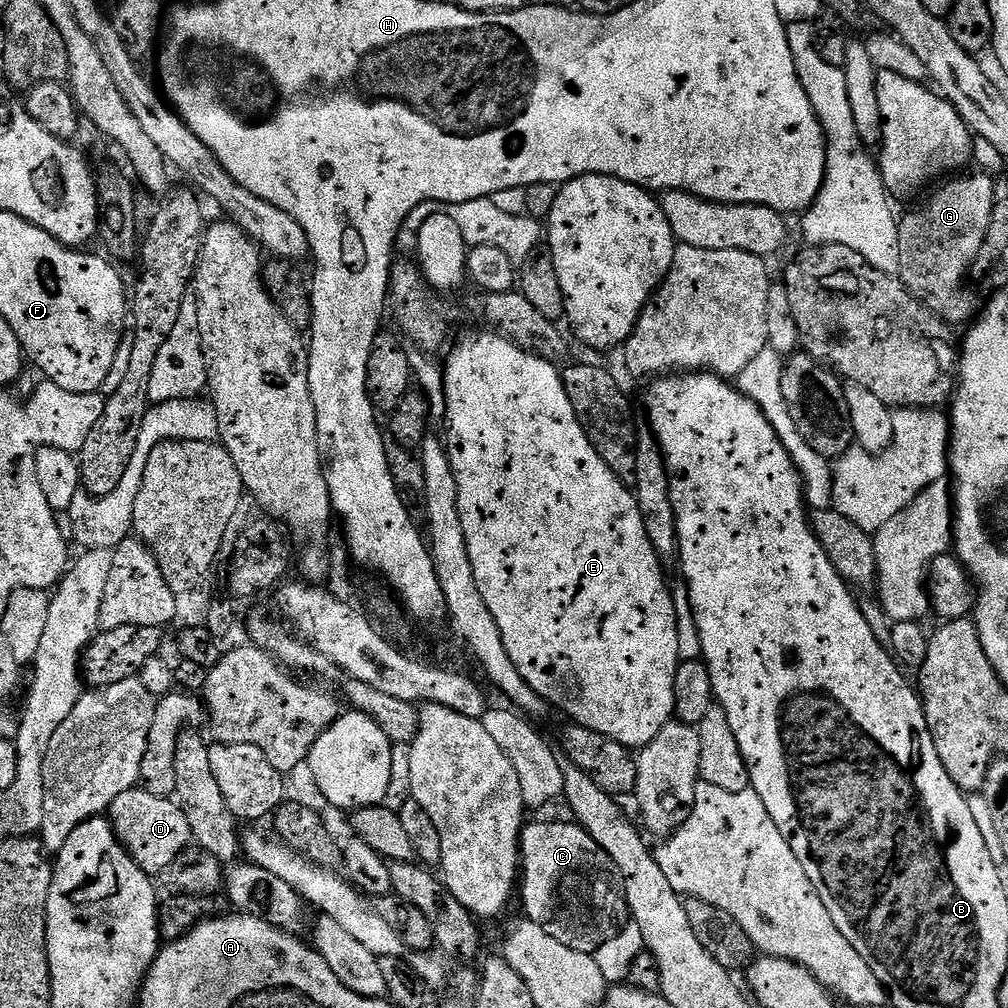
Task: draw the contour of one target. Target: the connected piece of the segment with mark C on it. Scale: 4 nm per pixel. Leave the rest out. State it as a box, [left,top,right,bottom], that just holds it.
[518,822,630,953]

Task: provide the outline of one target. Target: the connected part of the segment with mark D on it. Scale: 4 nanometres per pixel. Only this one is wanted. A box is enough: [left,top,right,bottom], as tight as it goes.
[110,786,193,878]

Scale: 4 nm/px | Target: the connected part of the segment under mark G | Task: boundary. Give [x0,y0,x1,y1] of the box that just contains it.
[898,174,996,326]

